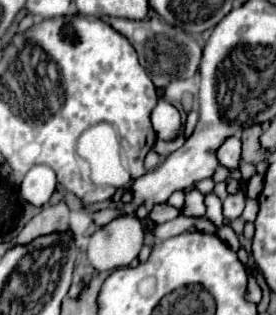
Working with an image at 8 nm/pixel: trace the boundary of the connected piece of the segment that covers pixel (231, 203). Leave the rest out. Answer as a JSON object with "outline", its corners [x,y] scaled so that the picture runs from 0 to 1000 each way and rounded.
{"outline":[[[866,606],[851,619],[822,619],[822,632],[808,638],[808,683],[815,683],[815,695],[844,702],[844,695],[873,689],[880,657],[888,657],[888,619],[880,619],[880,606]]]}

